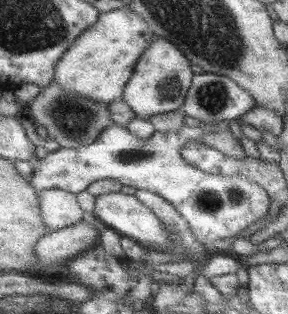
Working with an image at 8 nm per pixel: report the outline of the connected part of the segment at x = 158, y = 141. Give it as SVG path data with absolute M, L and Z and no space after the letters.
M113 123L102 132L102 135L92 145L84 145L78 149L58 147L58 149L48 153L46 157L38 159L33 164L34 172L30 175L30 179L38 191L63 189L76 194L84 189L87 190L95 181L104 178L114 178L121 181L123 185L151 191L170 203L170 206L182 216L182 219L188 224L190 233L198 243L209 247L216 239L226 239L226 237L233 239L240 231L244 231L246 227L250 227L262 216L266 216L271 201L266 190L260 188L252 180L227 179L222 174L204 173L192 167L181 156L183 147L189 141L196 141L230 157L243 157L245 155L239 140L228 129L206 131L201 126L188 127L183 125L178 131L155 131L150 137L142 140L131 134L126 126Z

